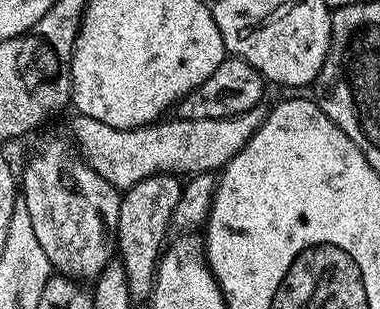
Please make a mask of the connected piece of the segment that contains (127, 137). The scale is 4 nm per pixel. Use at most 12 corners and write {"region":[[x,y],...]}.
{"region":[[77,114],[81,158],[123,191],[221,170],[268,117],[174,117],[136,129]]}

